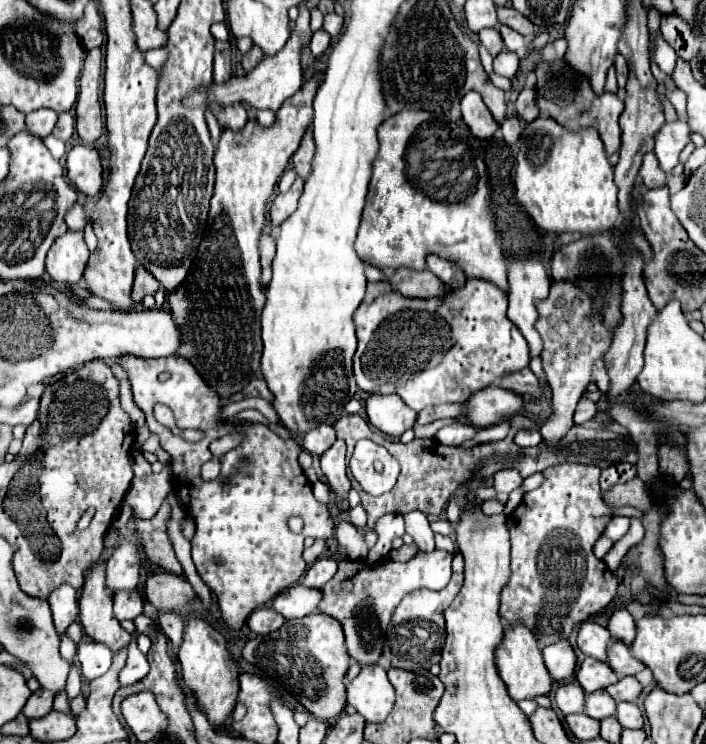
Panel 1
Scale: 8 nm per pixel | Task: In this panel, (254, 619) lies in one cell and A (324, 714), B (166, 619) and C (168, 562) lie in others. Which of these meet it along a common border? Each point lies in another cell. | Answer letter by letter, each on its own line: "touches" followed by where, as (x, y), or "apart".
A: touches (272, 632)
B: apart
C: apart

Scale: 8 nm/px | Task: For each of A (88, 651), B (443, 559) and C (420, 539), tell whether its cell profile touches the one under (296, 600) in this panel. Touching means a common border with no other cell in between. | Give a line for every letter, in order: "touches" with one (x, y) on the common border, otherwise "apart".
A: apart
B: touches (320, 598)
C: apart

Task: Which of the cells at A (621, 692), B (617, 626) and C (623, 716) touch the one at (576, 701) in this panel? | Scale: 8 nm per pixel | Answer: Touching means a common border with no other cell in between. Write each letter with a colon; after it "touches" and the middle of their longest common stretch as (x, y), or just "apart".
A: apart
B: apart
C: apart

